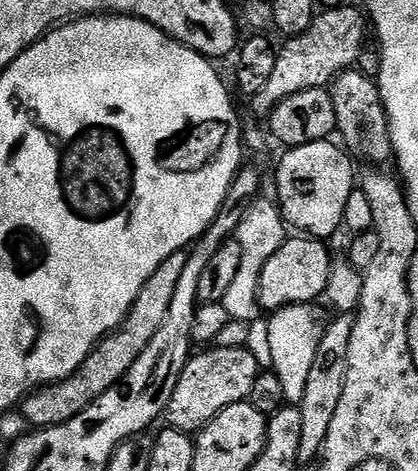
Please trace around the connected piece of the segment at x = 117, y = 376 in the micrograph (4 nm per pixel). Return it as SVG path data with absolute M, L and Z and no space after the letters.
M187 251L175 252L170 254L170 258L166 258L166 262L162 262L162 266L158 266L156 273L138 294L128 317L96 345L96 349L88 355L86 362L82 362L82 366L78 366L74 375L59 380L56 384L37 388L31 396L24 397L22 409L24 408L24 416L32 423L33 429L53 428L70 422L70 418L82 414L82 410L102 398L106 390L117 387L123 381L130 366L134 366L134 362L142 358L142 350L150 346L150 338L154 338L154 334L158 334L158 329L162 327L162 322L166 322L174 290L178 290L178 282L182 279L182 270L186 270L188 257Z

